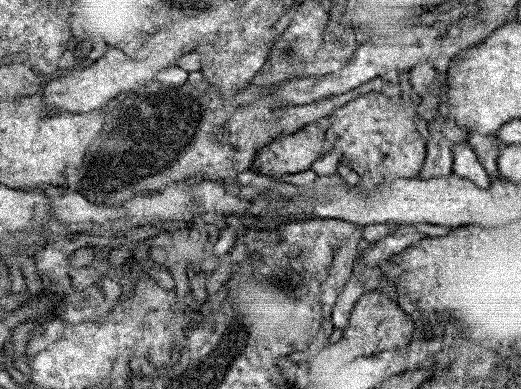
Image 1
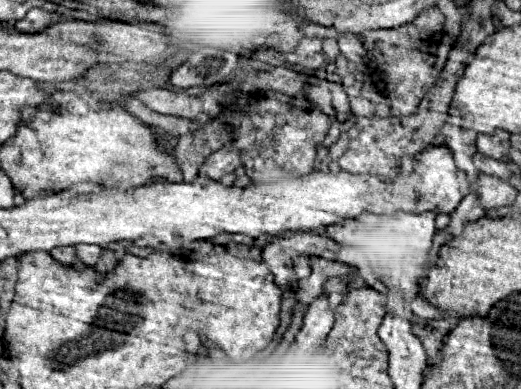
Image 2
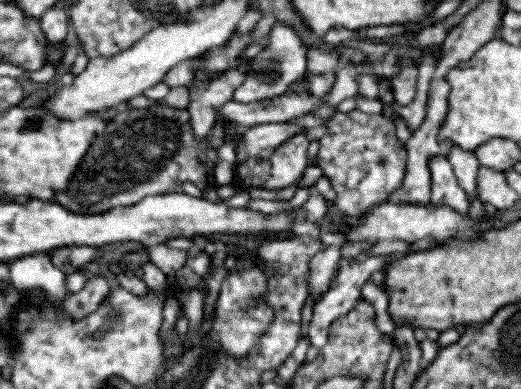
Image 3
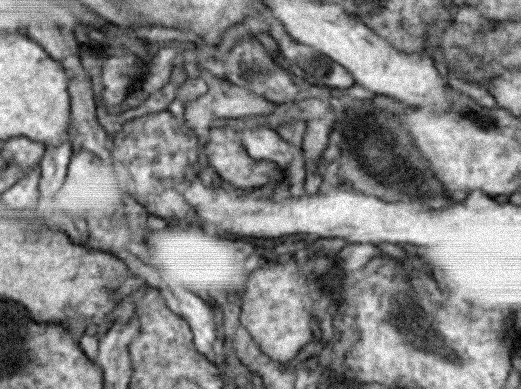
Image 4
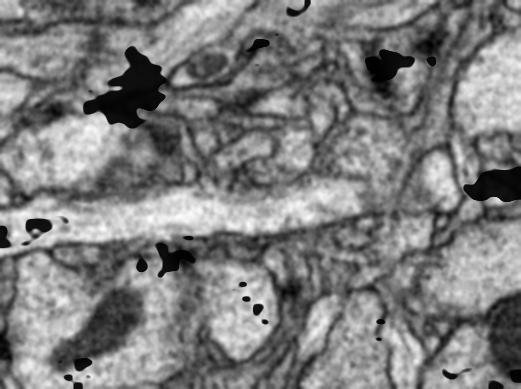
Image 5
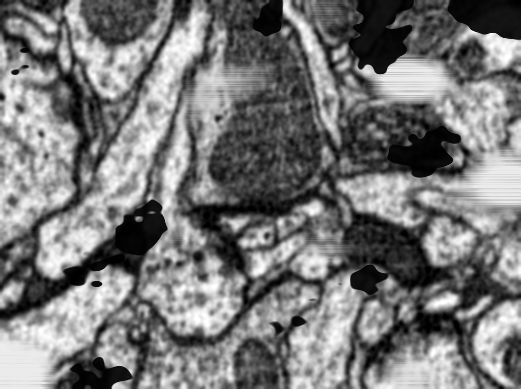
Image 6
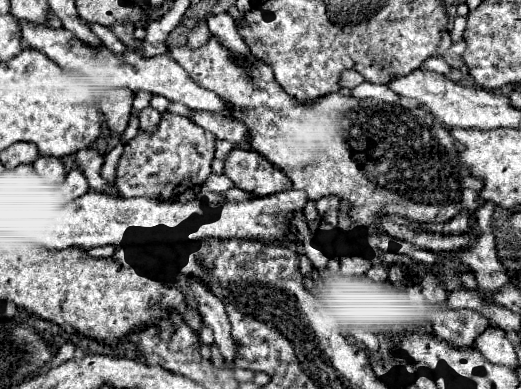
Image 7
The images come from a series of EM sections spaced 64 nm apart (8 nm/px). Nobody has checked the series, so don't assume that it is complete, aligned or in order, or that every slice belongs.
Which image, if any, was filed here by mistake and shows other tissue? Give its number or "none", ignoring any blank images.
6

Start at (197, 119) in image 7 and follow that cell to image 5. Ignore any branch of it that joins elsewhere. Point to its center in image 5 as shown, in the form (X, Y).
(231, 156)

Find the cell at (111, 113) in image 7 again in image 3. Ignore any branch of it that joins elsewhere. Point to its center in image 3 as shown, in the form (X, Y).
(405, 86)

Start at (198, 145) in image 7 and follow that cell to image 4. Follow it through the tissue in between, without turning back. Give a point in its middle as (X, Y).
(151, 154)

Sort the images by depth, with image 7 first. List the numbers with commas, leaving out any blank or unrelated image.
7, 1, 3, 4, 5, 2

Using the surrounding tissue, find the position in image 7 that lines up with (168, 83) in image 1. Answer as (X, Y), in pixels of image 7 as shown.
(371, 98)

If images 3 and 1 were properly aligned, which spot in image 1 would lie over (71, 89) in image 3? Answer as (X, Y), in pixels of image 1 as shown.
(90, 75)

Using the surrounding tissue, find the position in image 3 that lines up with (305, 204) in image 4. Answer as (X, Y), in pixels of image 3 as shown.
(215, 204)

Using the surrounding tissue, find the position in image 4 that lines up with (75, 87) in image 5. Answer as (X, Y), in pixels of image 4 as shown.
(445, 87)

